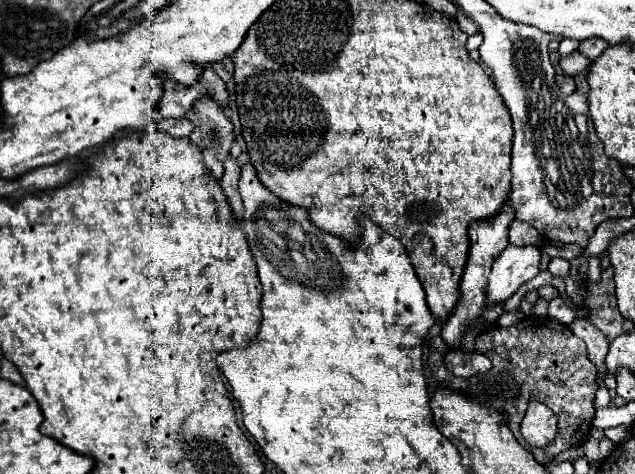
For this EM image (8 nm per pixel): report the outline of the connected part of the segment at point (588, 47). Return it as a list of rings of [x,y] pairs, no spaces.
[[[588,38],[588,40],[580,42],[580,48],[578,50],[584,56],[588,56],[588,60],[596,60],[606,48],[608,48],[608,44],[604,40],[600,40],[600,38]]]

